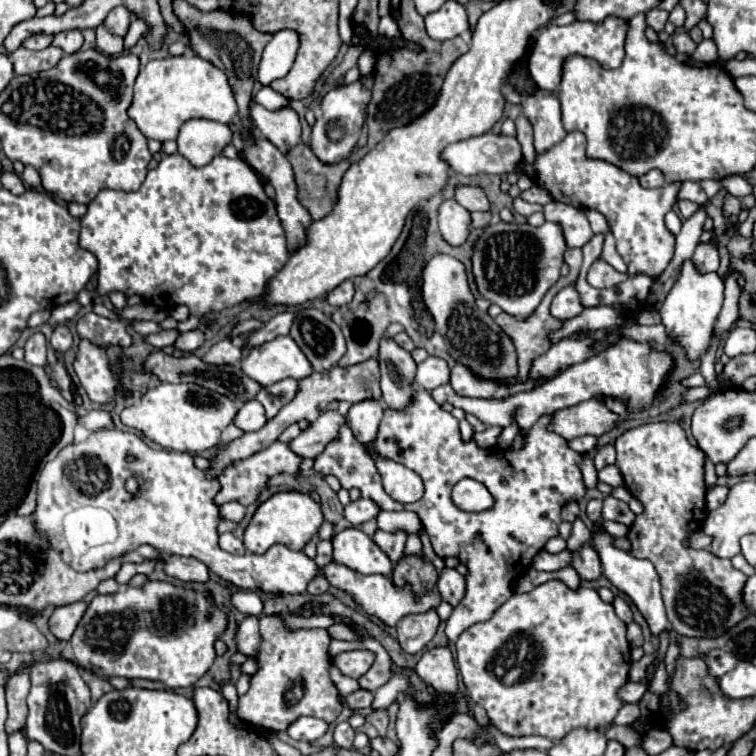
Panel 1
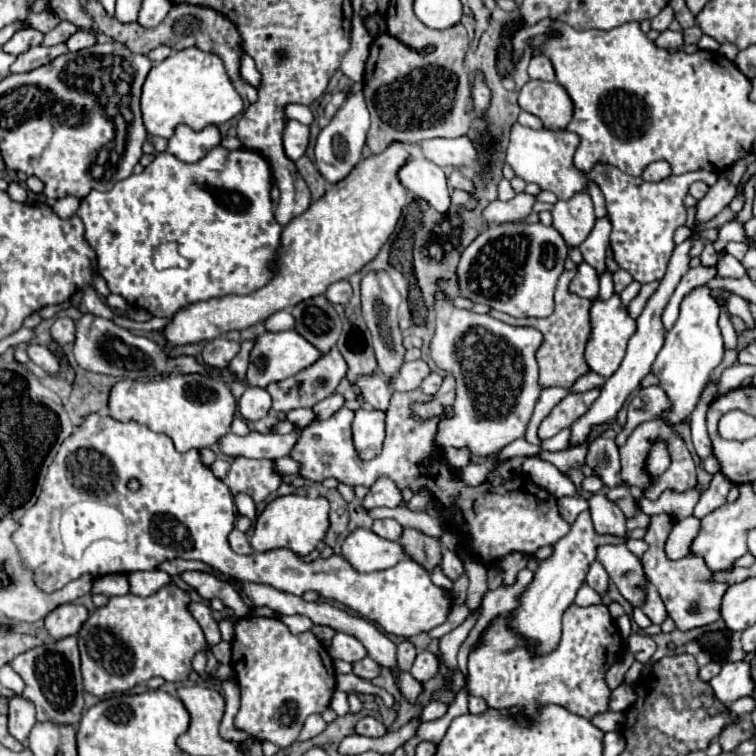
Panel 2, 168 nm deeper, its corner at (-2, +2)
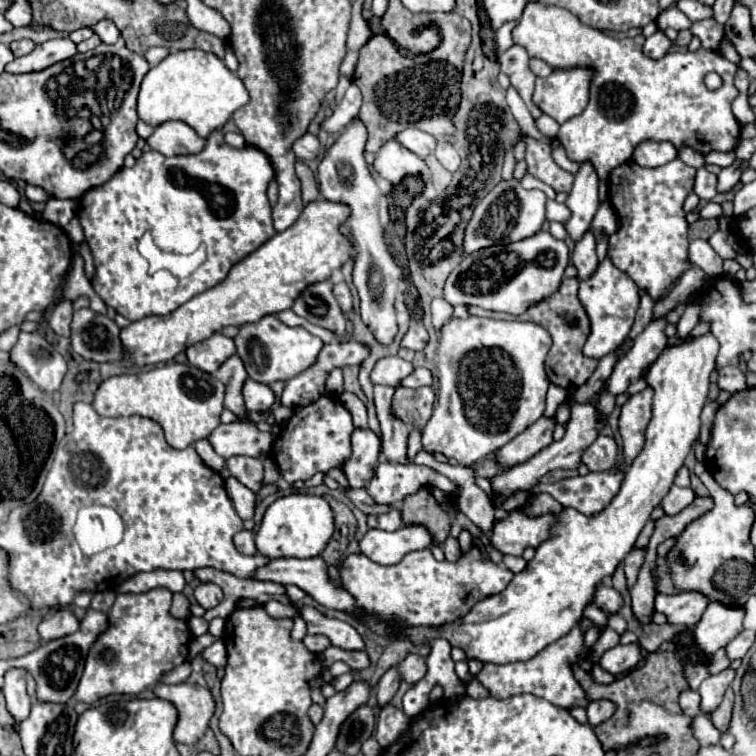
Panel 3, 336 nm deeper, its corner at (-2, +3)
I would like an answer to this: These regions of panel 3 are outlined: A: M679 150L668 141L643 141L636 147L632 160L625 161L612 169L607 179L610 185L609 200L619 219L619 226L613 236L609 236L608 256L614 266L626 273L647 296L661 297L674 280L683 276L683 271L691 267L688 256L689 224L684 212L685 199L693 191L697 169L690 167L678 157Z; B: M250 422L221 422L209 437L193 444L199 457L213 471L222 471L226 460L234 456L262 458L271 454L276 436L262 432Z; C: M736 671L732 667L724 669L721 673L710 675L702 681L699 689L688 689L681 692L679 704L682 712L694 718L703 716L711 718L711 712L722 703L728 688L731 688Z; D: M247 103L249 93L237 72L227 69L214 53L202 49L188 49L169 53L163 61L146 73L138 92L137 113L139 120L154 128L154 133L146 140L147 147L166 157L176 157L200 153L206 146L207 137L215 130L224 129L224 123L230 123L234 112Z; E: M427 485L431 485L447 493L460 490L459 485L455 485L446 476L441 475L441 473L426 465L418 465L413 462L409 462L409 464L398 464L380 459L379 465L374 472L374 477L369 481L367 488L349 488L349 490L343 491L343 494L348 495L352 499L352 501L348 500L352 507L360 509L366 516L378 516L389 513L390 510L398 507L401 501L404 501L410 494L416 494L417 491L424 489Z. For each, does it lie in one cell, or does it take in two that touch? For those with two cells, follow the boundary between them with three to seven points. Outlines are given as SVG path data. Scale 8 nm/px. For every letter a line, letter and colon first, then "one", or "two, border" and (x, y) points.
A: two, border (677, 157), (653, 168), (644, 167), (632, 160)
B: two, border (208, 438), (207, 440), (213, 450), (225, 460)
C: two, border (697, 690), (696, 692), (700, 696), (699, 706), (703, 711), (710, 712)
D: two, border (154, 128), (166, 120), (183, 120), (200, 136), (206, 138)
E: two, border (367, 488), (367, 494), (374, 501), (390, 503), (396, 506)

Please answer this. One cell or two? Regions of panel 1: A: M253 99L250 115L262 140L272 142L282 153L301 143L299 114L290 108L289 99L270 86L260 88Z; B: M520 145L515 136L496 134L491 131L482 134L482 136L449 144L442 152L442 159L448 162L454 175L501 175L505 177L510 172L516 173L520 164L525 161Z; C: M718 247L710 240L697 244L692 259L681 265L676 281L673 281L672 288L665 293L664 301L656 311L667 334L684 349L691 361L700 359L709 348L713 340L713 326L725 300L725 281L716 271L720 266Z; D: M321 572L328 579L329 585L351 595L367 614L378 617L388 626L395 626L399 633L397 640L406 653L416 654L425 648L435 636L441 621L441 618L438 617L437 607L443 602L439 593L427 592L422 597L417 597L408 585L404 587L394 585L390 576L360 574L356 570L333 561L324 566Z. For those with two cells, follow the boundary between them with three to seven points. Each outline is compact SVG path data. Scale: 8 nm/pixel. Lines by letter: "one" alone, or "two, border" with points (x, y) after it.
A: two, border (254, 101), (267, 109), (289, 105)
B: one
C: two, border (690, 259), (701, 271), (716, 272)
D: two, border (436, 608), (430, 607), (423, 612), (404, 615), (395, 625)

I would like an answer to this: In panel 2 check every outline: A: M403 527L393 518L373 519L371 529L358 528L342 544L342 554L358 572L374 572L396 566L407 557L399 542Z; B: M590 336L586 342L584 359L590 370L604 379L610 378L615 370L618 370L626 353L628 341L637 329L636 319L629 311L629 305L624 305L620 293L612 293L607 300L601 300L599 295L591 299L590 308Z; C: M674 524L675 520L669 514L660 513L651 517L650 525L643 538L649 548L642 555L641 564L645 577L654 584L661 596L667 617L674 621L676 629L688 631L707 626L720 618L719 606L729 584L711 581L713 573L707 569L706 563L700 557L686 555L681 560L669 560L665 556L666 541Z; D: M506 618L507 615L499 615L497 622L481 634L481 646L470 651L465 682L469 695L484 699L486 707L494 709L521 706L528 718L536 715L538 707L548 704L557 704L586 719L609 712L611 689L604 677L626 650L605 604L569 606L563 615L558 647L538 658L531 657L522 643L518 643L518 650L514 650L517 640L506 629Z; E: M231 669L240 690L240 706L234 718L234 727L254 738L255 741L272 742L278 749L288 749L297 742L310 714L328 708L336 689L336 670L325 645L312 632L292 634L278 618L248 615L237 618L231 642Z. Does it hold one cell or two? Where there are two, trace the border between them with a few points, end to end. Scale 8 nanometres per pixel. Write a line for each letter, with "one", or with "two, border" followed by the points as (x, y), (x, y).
A: two, border (370, 529), (383, 537), (398, 541)
B: one
C: one
D: one
E: one

